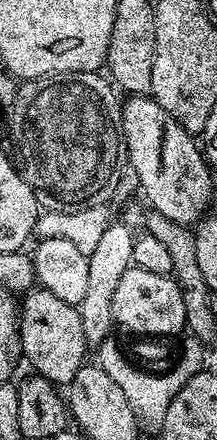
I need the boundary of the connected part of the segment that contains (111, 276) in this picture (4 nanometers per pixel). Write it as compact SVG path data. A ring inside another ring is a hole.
M131 207L123 215L123 223L108 222L105 234L101 236L101 242L97 244L97 249L87 257L89 265L89 282L85 288L85 297L79 302L79 316L85 325L85 337L87 346L91 349L99 348L103 339L112 334L115 318L113 317L113 289L121 282L121 273L125 273L131 268L133 257L133 245L137 238L135 226L141 223L139 211Z

